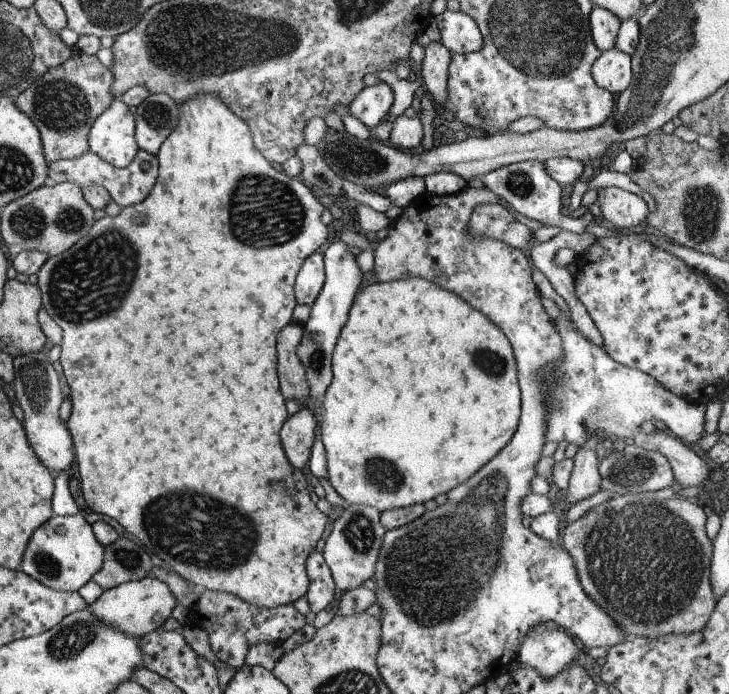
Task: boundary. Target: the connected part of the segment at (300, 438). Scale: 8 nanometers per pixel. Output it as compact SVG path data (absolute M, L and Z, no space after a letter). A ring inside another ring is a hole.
M301 407L281 425L279 436L283 452L293 468L305 469L314 441L315 420L309 407Z

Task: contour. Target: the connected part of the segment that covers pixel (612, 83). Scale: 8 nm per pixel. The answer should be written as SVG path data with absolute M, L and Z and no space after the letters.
M612 49L600 52L592 62L590 73L595 84L611 94L617 94L629 86L632 79L630 56Z

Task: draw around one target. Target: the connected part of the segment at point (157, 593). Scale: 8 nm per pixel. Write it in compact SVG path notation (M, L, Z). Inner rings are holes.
M146 576L141 580L121 583L119 586L102 591L93 602L86 605L86 608L110 629L132 635L135 639L159 629L176 604L177 600L164 582Z

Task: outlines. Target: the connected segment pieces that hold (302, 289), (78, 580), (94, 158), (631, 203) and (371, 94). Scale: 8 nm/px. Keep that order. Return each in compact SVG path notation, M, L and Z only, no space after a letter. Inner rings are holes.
M315 251L310 254L297 271L294 283L294 297L299 304L310 304L319 294L324 283L324 264L322 254Z
M81 513L52 515L31 533L19 569L47 588L75 592L101 568L103 553L104 547L95 538L92 525Z
M138 149L133 160L122 169L111 166L89 150L77 158L61 159L46 163L48 183L68 182L76 184L80 189L90 184L103 187L109 193L110 200L115 202L119 208L141 202L149 194L151 186L155 184L157 175L158 162L156 155L149 154L141 149Z
M610 186L596 192L598 214L615 228L633 228L646 220L647 206L639 196Z
M377 80L375 85L364 87L363 90L359 91L355 98L349 102L346 107L348 115L357 118L368 131L371 131L372 128L375 128L383 120L383 116L388 114L389 110L391 110L392 104L392 90L386 83L380 82L379 84L379 80Z

